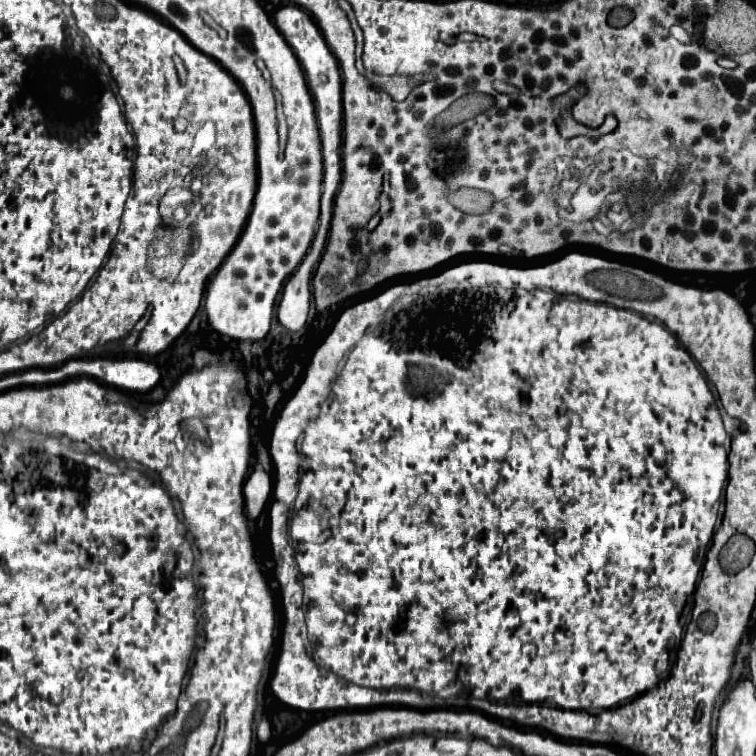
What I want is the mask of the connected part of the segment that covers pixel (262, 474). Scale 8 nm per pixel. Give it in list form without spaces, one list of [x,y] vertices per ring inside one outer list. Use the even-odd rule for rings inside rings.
[[[256,469],[250,473],[250,477],[244,483],[244,503],[246,511],[252,519],[256,519],[268,501],[268,495],[272,491],[272,481],[264,469]]]

